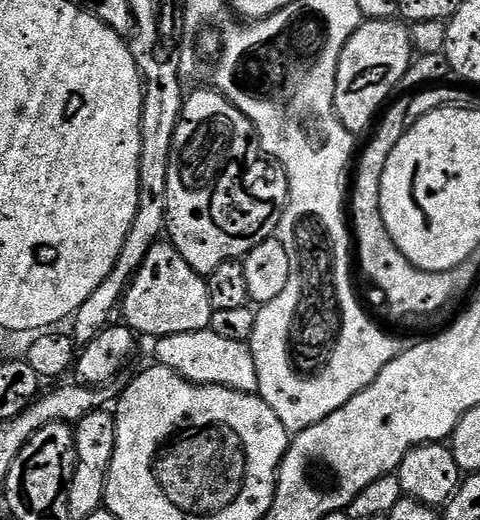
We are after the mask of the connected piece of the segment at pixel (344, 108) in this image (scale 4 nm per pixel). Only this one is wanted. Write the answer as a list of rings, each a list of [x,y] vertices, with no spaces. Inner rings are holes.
[[[365,20],[350,35],[349,41],[341,49],[333,91],[336,117],[349,132],[360,135],[368,124],[373,124],[374,118],[389,100],[387,97],[391,95],[392,88],[407,75],[408,68],[412,65],[412,57],[414,58],[414,50],[409,26],[399,20]]]

